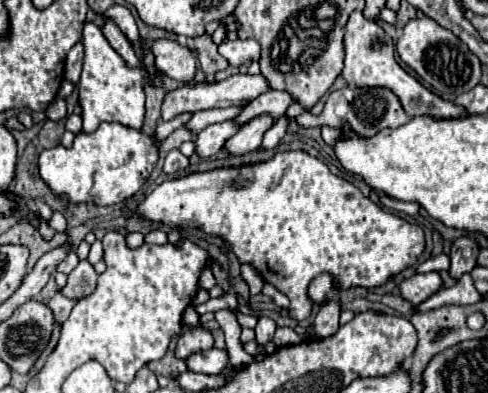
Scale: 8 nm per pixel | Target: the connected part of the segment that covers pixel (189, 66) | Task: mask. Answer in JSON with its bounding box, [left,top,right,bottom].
[152,40,196,82]

